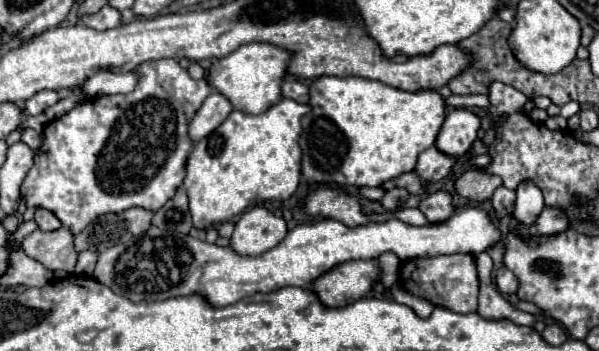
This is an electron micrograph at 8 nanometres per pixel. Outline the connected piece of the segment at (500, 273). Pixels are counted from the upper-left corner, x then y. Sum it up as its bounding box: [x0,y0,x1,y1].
[496,267,518,295]

